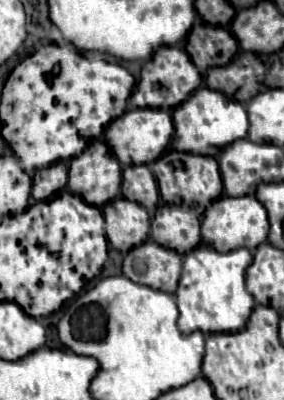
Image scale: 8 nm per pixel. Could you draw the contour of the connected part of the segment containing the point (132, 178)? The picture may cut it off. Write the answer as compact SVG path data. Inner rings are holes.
M137 165L137 167L125 167L123 169L121 193L123 193L125 199L141 203L149 213L155 211L157 201L159 201L157 181L153 179L153 173L147 165Z

